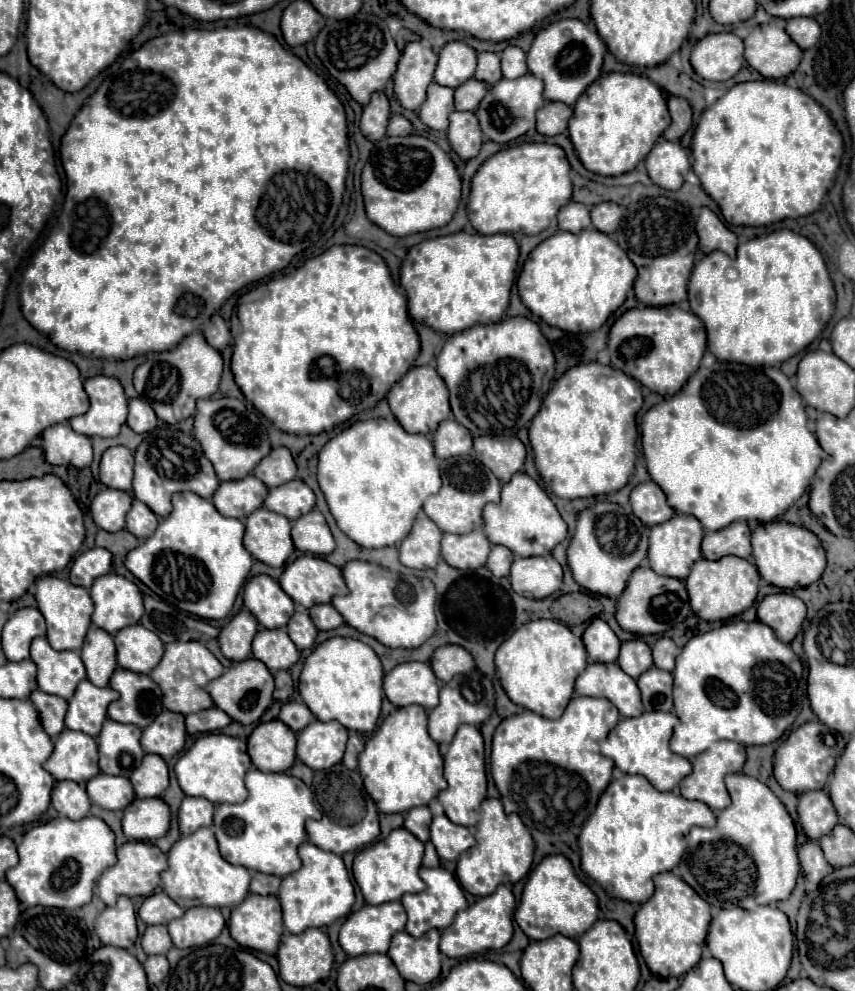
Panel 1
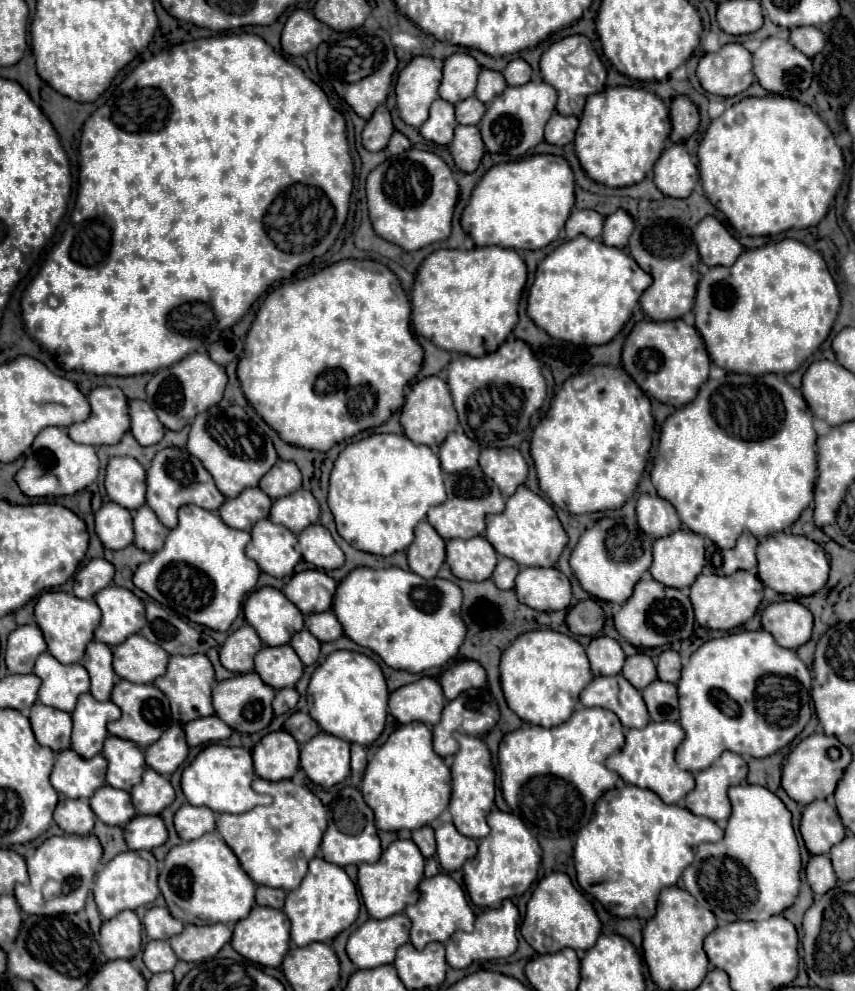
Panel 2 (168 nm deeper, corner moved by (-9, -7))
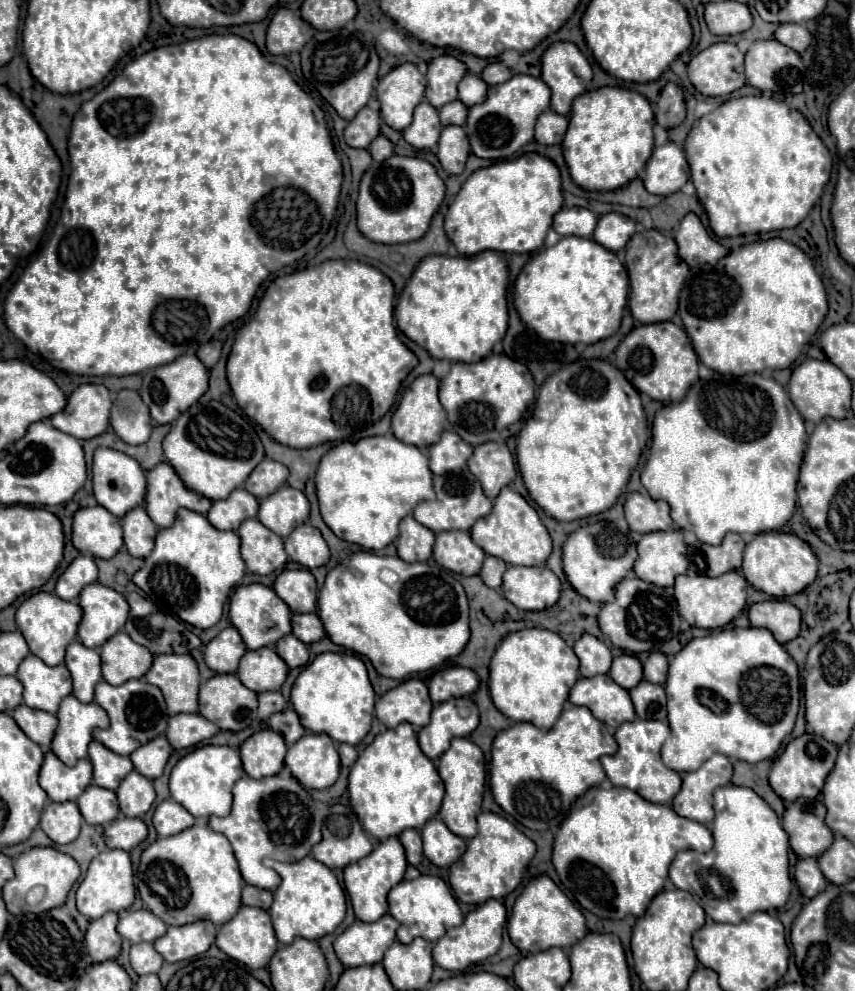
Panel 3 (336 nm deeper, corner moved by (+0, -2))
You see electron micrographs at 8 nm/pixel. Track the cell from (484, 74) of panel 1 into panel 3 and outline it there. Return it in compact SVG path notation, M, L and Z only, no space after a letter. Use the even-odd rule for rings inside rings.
M467 73L459 83L459 99L467 107L471 107L475 103L483 103L483 99L487 99L487 83L483 83L483 79L479 79L479 75Z

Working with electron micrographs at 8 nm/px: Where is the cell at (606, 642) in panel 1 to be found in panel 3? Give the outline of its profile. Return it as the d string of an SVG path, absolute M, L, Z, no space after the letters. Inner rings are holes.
M583 635L575 643L573 651L581 661L579 671L581 671L583 677L595 677L595 675L607 673L611 669L613 655L611 655L609 647L593 635Z

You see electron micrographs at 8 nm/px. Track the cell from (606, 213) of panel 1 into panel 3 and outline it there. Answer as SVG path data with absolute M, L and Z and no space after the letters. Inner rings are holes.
M605 213L597 221L597 227L593 231L593 239L597 243L603 243L603 247L607 247L609 251L617 253L621 247L625 247L627 239L635 233L635 229L637 229L635 221L629 219L627 215Z

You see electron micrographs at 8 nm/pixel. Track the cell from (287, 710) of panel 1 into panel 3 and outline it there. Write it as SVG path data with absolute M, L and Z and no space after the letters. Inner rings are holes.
M285 709L285 711L281 711L281 713L271 715L271 717L269 717L269 727L271 727L273 731L281 733L287 745L295 743L295 741L305 733L305 729L303 729L303 725L301 725L301 721L299 721L299 715L297 715L293 709Z

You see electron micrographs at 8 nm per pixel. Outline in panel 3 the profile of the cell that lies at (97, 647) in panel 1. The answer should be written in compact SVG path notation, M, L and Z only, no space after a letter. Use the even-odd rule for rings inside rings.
M73 641L65 653L65 665L73 675L73 695L83 703L91 703L95 697L95 685L101 681L101 657L97 649Z

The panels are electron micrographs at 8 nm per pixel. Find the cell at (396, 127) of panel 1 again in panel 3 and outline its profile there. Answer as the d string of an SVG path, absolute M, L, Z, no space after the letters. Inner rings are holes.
M379 135L379 137L371 143L369 151L371 151L371 155L373 155L375 161L383 161L383 159L387 159L387 157L393 155L393 143L391 143L385 135Z

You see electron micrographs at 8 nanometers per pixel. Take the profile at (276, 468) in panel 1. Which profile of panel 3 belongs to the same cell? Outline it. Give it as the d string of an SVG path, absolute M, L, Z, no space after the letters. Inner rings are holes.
M263 459L259 467L249 475L245 489L253 493L257 499L263 499L271 493L275 493L289 477L289 469L273 459Z

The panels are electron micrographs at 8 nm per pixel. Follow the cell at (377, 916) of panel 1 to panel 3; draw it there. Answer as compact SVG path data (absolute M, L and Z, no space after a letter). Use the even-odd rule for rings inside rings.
M385 913L379 921L349 925L333 943L337 957L345 967L359 967L379 963L387 947L395 941L399 921Z

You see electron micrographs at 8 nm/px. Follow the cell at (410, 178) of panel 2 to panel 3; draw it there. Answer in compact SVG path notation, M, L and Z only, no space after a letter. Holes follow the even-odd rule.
M393 155L383 163L373 163L361 179L357 197L357 227L377 243L411 243L419 241L445 197L445 183L437 169L421 157Z

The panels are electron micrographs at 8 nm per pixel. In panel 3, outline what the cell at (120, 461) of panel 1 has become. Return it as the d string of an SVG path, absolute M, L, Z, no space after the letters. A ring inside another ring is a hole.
M99 447L95 451L93 457L93 493L99 505L103 505L105 509L109 509L113 515L123 517L129 509L143 505L143 497L145 497L145 471L141 469L141 465L115 449L109 447Z

